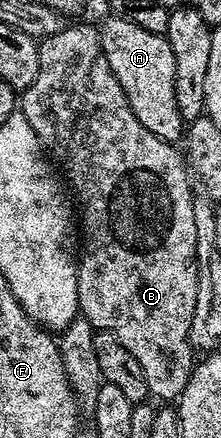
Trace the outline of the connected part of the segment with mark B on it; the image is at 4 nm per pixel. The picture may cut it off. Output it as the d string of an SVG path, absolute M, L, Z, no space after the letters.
M69 23L58 34L43 37L39 41L39 46L38 78L34 78L31 86L22 93L22 111L30 122L30 126L34 126L34 134L38 134L41 144L50 153L51 159L57 165L64 164L65 173L63 172L63 175L66 177L79 207L80 204L84 207L84 216L82 212L82 251L79 253L76 269L78 302L80 303L79 315L86 317L93 328L114 334L114 338L118 338L118 342L122 342L122 346L126 346L126 350L130 350L130 354L134 354L134 358L138 358L138 366L142 366L142 374L146 374L146 386L153 397L157 396L160 402L175 401L182 394L182 390L186 390L186 382L190 382L190 374L194 367L194 359L192 360L194 349L190 342L190 326L194 318L194 302L198 298L196 227L194 226L194 206L192 205L194 184L190 179L185 157L175 143L150 134L150 130L146 130L146 126L142 126L142 122L138 122L138 118L134 118L118 78L114 78L114 70L110 70L110 62L106 62L106 54L100 45L100 34L95 27L91 28L88 24Z

